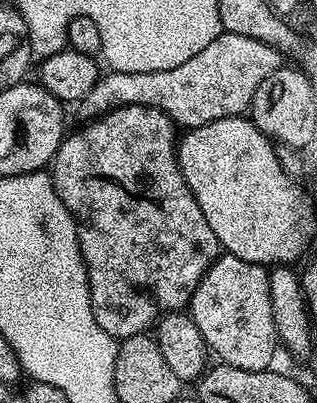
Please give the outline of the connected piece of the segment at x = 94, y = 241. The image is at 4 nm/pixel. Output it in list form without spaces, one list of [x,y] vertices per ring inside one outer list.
[[[137,104],[128,107],[114,107],[106,115],[93,118],[82,125],[84,127],[80,131],[75,131],[72,135],[70,132],[60,143],[59,152],[55,154],[53,160],[53,168],[55,167],[53,178],[61,201],[71,210],[71,216],[75,218],[75,226],[79,228],[79,248],[87,266],[93,317],[97,317],[97,325],[101,325],[105,333],[109,333],[117,341],[122,341],[134,335],[150,332],[168,313],[182,312],[190,304],[203,274],[219,258],[221,248],[213,229],[209,229],[209,221],[205,221],[205,213],[201,213],[201,205],[197,205],[197,197],[193,197],[181,173],[176,143],[177,127],[165,112]]]

